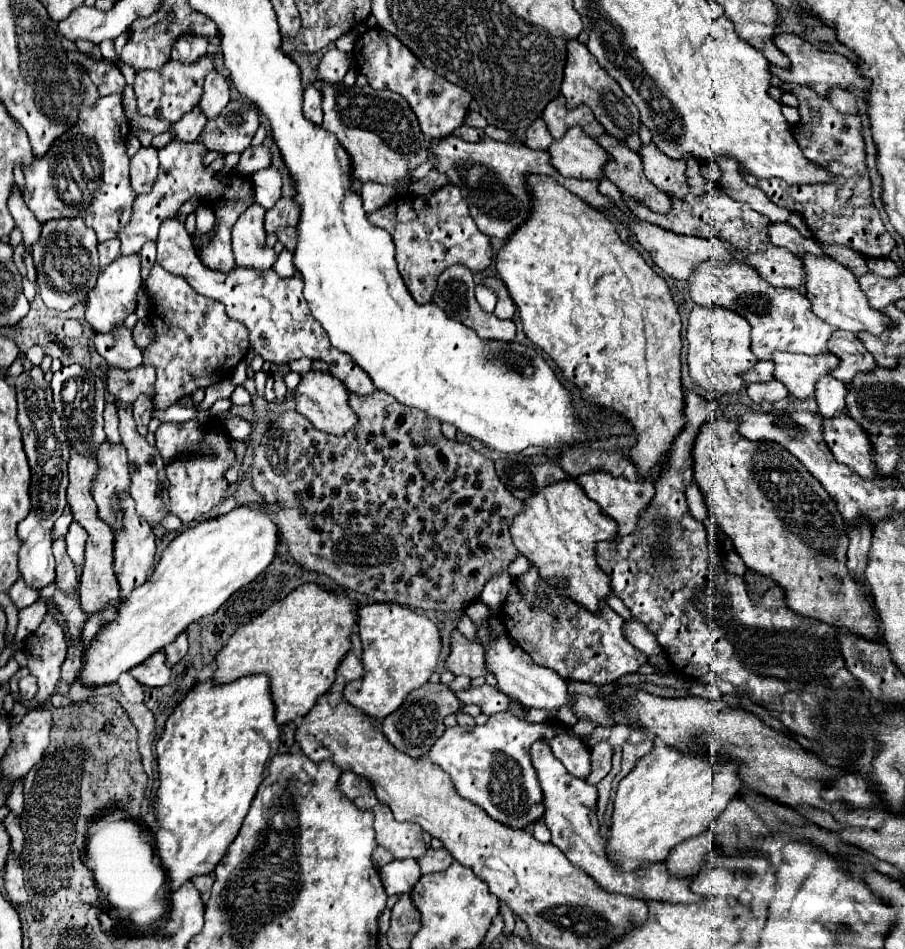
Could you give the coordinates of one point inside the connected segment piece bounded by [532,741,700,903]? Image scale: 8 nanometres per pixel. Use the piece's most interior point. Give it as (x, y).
(570, 803)

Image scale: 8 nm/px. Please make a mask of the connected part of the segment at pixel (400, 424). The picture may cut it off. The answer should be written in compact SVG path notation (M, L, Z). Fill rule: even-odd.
M376 389L370 395L358 395L348 391L348 405L356 413L358 423L342 437L318 431L298 411L284 411L272 421L274 437L268 437L264 433L260 443L254 447L252 489L264 499L270 519L276 523L280 537L288 543L290 555L308 571L322 573L332 581L336 581L336 585L368 595L378 603L400 603L408 609L434 609L434 611L460 611L468 607L476 597L480 597L484 583L492 575L496 575L496 571L508 569L508 565L518 555L512 539L508 537L508 523L520 513L520 509L524 509L522 501L510 495L510 491L500 483L494 471L494 463L490 459L474 451L468 441L460 443L456 439L446 439L440 431L440 421L426 415L424 411L416 411L408 405L402 405L396 399L392 399L392 395L380 389Z

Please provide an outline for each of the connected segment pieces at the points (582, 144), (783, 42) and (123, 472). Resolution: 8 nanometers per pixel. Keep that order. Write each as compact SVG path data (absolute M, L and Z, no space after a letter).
M570 127L562 139L554 139L548 147L550 165L564 177L602 179L602 165L608 153L580 127Z
M778 33L774 37L774 43L790 59L790 67L788 69L778 69L778 67L770 69L772 75L780 77L782 81L806 85L812 91L816 91L818 95L824 95L832 87L848 89L848 85L852 85L860 93L864 93L864 89L868 89L868 79L860 77L858 75L858 67L852 61L848 61L846 57L838 55L838 53L824 53L824 51L818 51L818 49L810 49L810 43L806 43L804 39L796 37L796 35L788 35L788 33Z
M104 441L98 447L96 461L98 461L98 473L94 475L92 495L98 505L100 517L110 527L116 527L120 523L116 493L128 489L126 451L120 445L112 445L110 441Z

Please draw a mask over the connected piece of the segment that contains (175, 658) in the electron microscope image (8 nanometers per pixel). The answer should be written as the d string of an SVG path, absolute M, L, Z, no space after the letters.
M178 635L174 643L170 643L168 647L164 647L166 653L166 663L172 667L176 663L180 663L184 659L184 655L188 653L188 639L186 635Z

